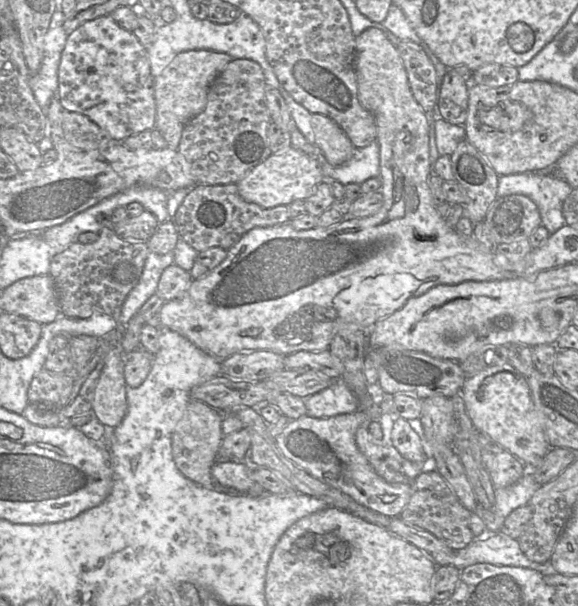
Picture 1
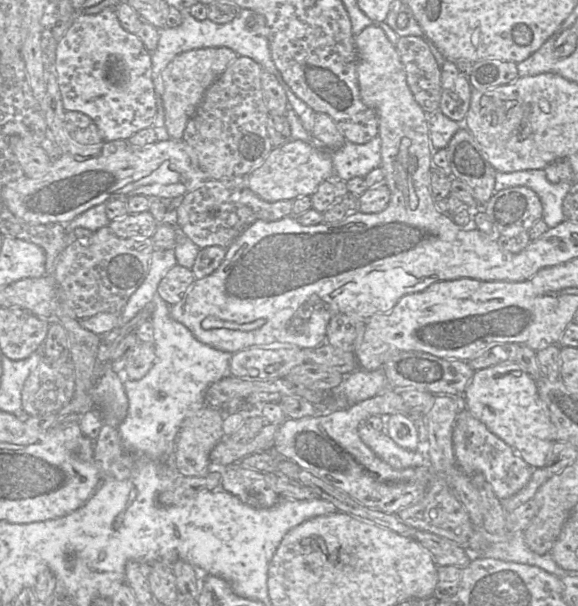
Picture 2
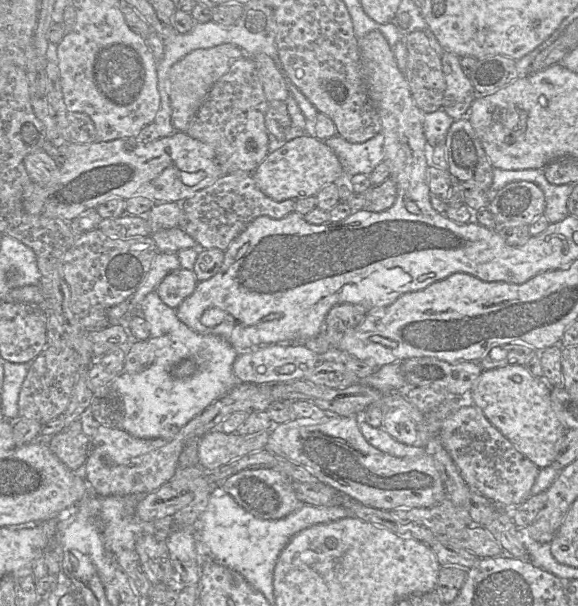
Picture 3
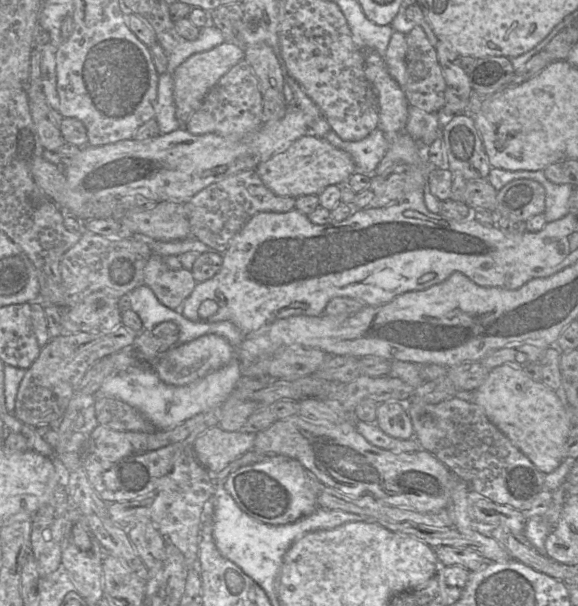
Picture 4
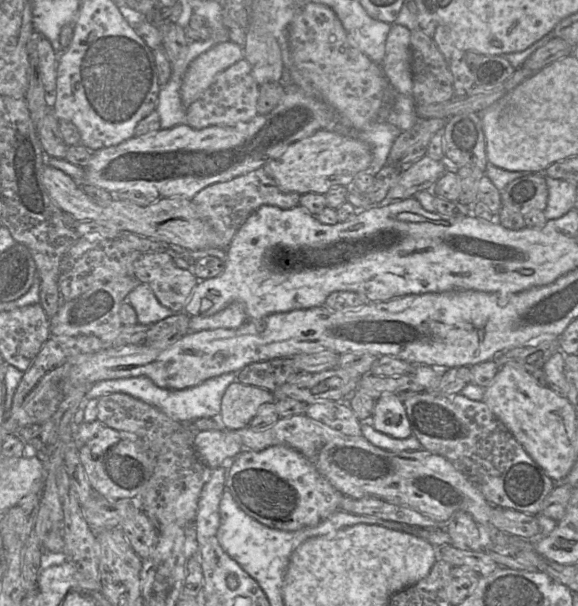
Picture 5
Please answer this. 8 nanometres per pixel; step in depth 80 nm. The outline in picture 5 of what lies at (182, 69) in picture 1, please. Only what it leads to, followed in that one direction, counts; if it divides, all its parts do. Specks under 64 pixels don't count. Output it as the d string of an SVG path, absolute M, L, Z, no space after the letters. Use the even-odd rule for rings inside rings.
M231 41L218 43L199 55L183 77L180 95L184 107L197 100L220 72L242 59L244 48Z

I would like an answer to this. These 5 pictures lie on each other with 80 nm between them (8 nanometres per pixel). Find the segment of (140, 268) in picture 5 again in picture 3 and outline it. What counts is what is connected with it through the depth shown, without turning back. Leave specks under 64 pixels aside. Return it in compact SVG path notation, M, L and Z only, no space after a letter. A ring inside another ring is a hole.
M180 268L166 275L155 291L167 306L176 309L194 292L197 283L193 270Z

